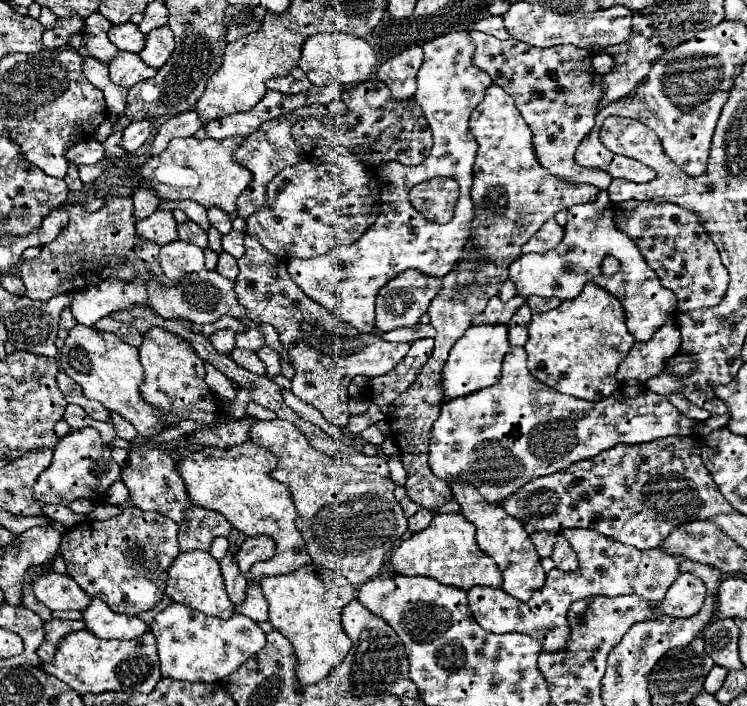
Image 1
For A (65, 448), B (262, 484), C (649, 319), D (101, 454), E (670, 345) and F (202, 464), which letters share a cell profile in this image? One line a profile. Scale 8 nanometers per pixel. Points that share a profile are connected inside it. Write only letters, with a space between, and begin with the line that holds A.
A D
B F
C
E

